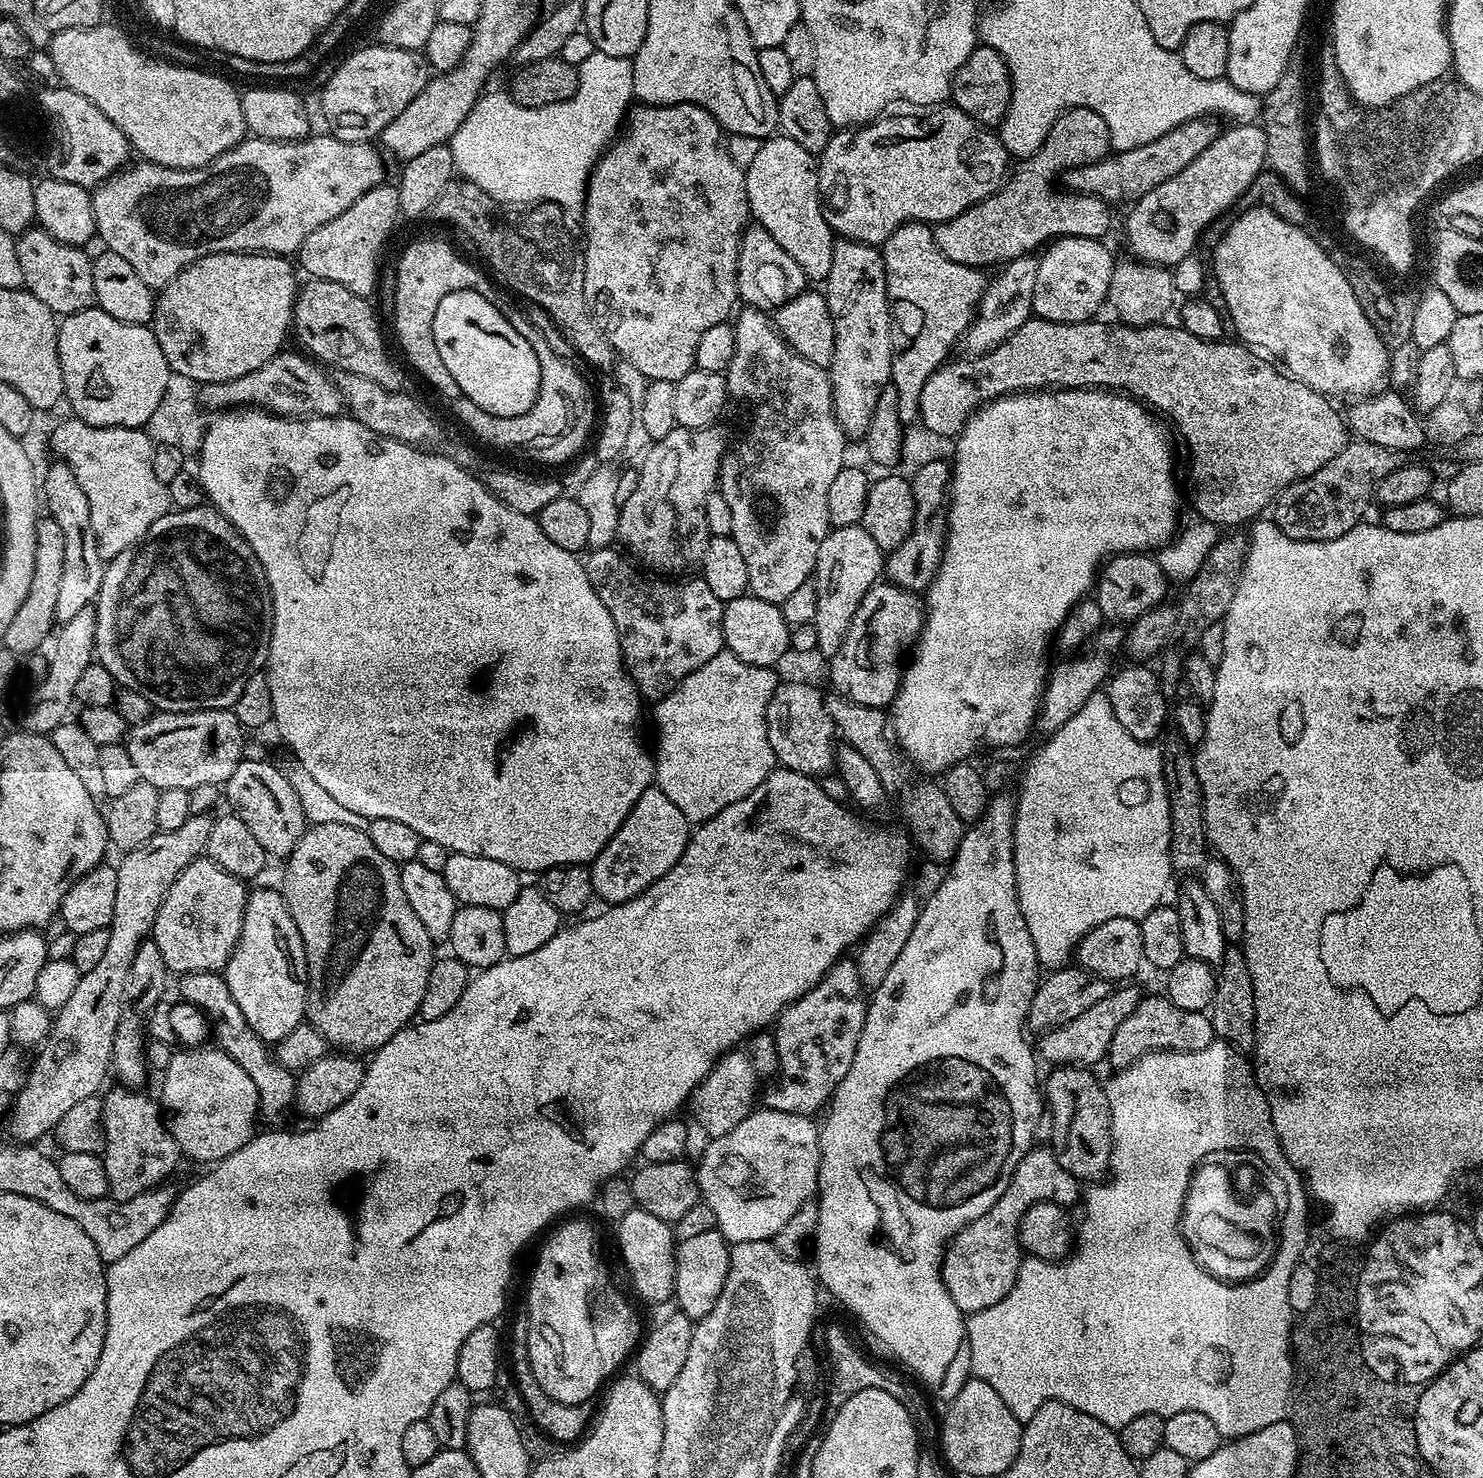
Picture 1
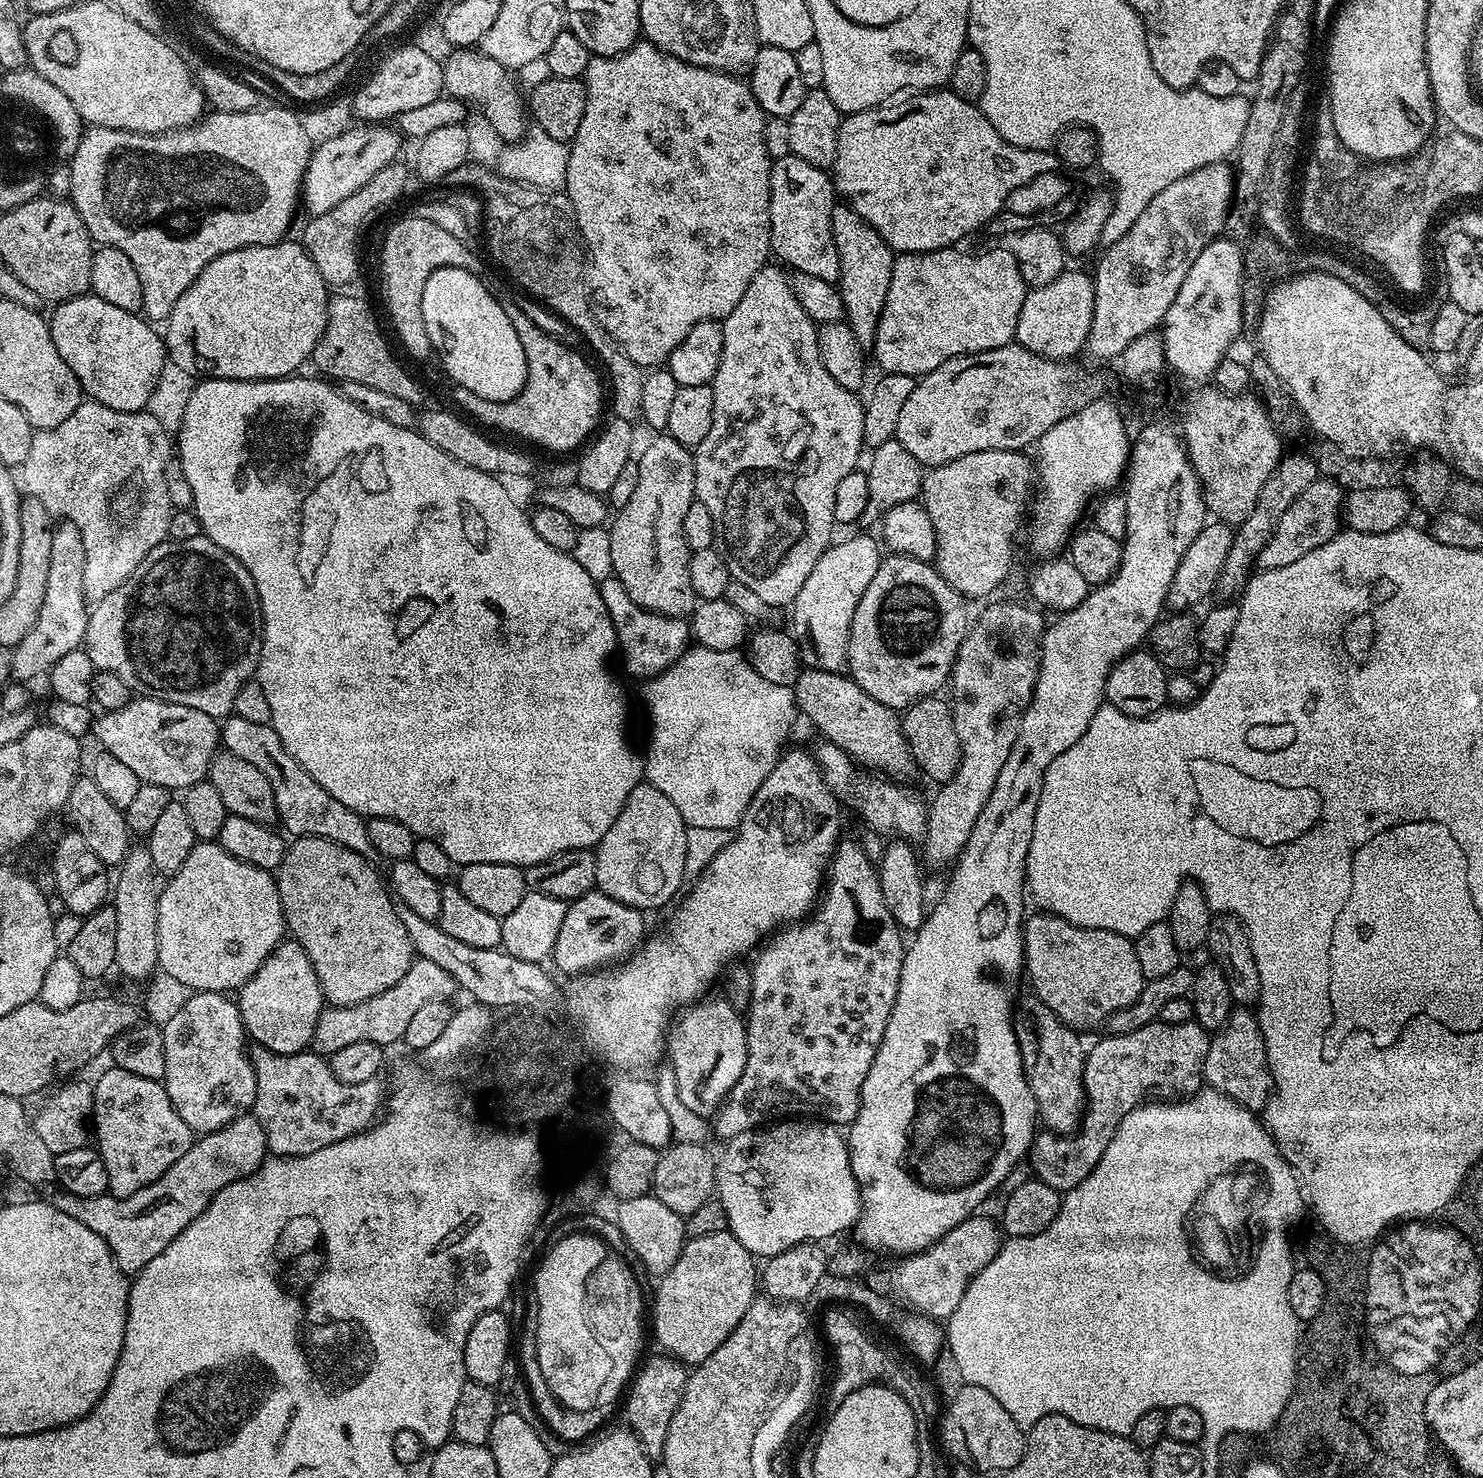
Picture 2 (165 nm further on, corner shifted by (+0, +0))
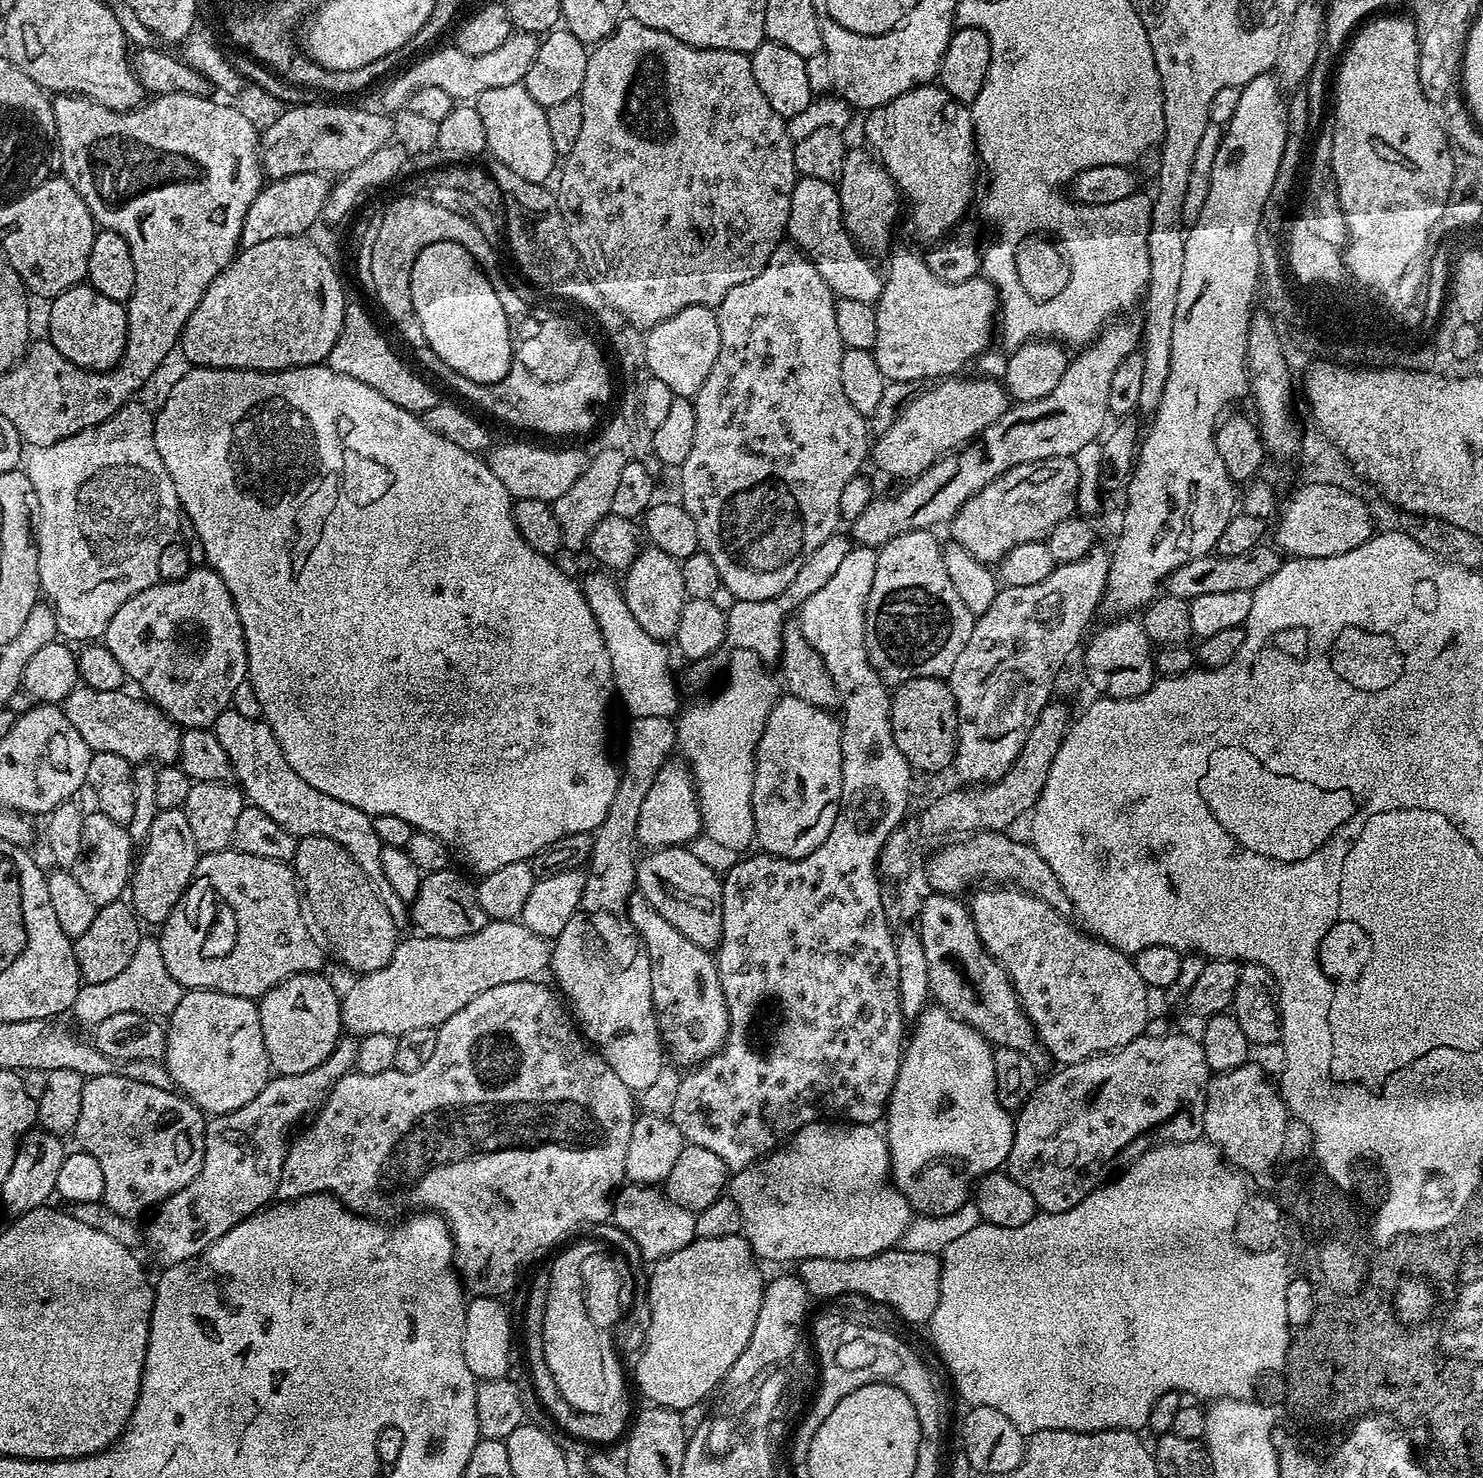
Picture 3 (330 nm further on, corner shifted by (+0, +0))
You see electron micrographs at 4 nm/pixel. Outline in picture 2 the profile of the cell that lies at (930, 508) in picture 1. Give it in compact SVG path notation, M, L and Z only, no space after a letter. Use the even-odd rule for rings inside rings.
M978 450L974 454L962 454L954 462L946 462L923 473L922 503L930 522L934 522L936 558L934 566L965 598L988 596L1008 576L1012 559L1016 556L1016 535L1026 524L1024 503L1034 496L1034 464L1023 451Z

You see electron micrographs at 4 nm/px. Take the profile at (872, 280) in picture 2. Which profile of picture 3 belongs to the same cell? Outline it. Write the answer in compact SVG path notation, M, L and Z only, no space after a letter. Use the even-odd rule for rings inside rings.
M849 147L845 151L838 191L844 225L860 251L872 258L887 253L893 247L892 231L896 228L896 215L902 212L902 197L884 165L867 147Z

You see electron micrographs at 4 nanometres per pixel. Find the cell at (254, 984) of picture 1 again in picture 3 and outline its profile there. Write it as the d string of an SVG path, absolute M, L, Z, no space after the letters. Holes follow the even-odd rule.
M300 972L296 976L278 982L278 986L274 986L267 994L259 997L258 1007L262 1022L262 1042L266 1042L268 1063L273 1073L281 1076L306 1074L306 1070L322 1066L322 1062L330 1058L336 1044L342 1039L338 988L336 992L335 986L320 972Z

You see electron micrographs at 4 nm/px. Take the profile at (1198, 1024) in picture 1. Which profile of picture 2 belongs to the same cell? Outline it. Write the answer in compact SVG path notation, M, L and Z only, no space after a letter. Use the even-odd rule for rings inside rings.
M1153 1022L1138 1030L1130 1030L1130 1034L1108 1034L1105 1037L1105 1040L1098 1041L1093 1048L1091 1045L1084 1058L1086 1111L1080 1127L1073 1136L1047 1130L1037 1131L1032 1138L1032 1146L1028 1149L1026 1160L1032 1164L1035 1179L1046 1182L1046 1186L1061 1194L1078 1186L1088 1177L1090 1170L1098 1166L1102 1154L1106 1154L1106 1146L1110 1146L1110 1138L1114 1138L1114 1130L1118 1130L1122 1118L1126 1118L1130 1110L1149 1102L1175 1102L1193 1096L1202 1087L1202 1073L1210 1039L1209 1033L1202 1025L1195 1022L1180 1025Z

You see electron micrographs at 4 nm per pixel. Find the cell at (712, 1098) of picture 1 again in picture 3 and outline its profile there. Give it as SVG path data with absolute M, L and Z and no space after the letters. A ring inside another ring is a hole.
M639 894L628 897L628 917L636 927L650 958L650 978L656 1021L667 1055L677 1065L699 1066L721 1051L728 1037L728 1011L713 953L694 946L686 934L678 934Z

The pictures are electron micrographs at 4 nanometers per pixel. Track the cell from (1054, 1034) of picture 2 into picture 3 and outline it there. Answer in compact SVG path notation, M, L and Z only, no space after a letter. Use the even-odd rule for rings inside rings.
M928 894L920 908L920 917L914 921L922 951L926 953L931 999L952 1016L969 1024L975 1032L981 1032L985 1040L998 1042L1001 1048L1019 1048L1037 1066L1049 1063L1050 1057L1024 1013L1006 970L986 950L982 938L978 938L972 913L962 901L954 896Z

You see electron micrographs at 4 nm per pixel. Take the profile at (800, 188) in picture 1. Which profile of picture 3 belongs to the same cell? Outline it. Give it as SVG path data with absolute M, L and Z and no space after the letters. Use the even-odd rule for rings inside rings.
M800 176L790 198L790 218L786 236L822 274L822 282L830 286L837 298L855 298L858 302L875 305L884 289L884 276L873 261L853 242L844 225L840 209L840 194L836 184L822 182L822 178Z

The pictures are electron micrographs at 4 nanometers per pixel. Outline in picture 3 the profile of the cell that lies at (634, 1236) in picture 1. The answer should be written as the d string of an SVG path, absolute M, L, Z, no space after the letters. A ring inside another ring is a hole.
M625 1183L615 1193L610 1220L632 1239L632 1244L640 1251L641 1258L649 1262L665 1260L670 1254L690 1246L697 1239L696 1213L682 1210L678 1202L670 1202L670 1198L663 1191L652 1186Z

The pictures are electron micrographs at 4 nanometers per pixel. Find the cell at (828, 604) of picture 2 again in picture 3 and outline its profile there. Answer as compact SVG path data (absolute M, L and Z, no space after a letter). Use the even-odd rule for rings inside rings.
M853 546L846 555L846 558L840 563L838 570L828 579L826 586L824 586L822 590L815 591L810 598L806 599L805 604L802 605L798 611L798 617L800 617L798 627L802 630L806 642L810 642L810 646L814 646L814 650L818 650L818 658L822 658L826 670L830 670L830 678L834 682L836 692L840 696L839 707L841 709L844 708L844 716L842 715L842 723L840 725L840 737L842 738L842 794L840 795L840 809L834 818L834 826L830 826L830 834L826 834L826 842L822 842L822 846L810 850L810 854L806 854L802 858L787 860L781 856L769 856L767 852L760 850L757 851L757 856L748 854L743 858L737 859L740 861L738 861L728 873L723 873L722 876L724 886L722 890L722 938L720 939L720 947L715 949L714 959L716 969L720 975L720 985L722 986L722 994L726 1002L726 1010L728 1011L728 1037L724 1040L724 1046L721 1051L714 1053L709 1060L705 1060L703 1064L693 1067L681 1075L680 1085L675 1095L670 1118L674 1122L674 1126L678 1126L678 1130L684 1135L687 1143L693 1144L694 1146L702 1146L706 1150L711 1150L714 1154L718 1154L718 1158L722 1158L722 1162L727 1164L729 1169L732 1170L747 1168L749 1164L756 1163L757 1160L767 1156L769 1152L781 1147L781 1145L785 1143L786 1138L791 1137L792 1133L800 1128L806 1127L808 1124L814 1123L816 1120L827 1121L829 1118L839 1118L841 1121L851 1122L853 1124L875 1125L877 1123L876 1119L878 1119L879 1116L881 1119L881 1117L885 1115L888 1099L894 1090L894 1082L898 1078L902 1049L906 1043L906 1021L900 1009L900 995L898 994L898 954L896 953L894 932L893 929L889 928L886 922L886 916L882 912L882 901L879 897L882 880L878 875L878 865L880 863L880 851L882 850L882 846L891 838L892 833L904 823L906 817L909 815L908 794L912 790L912 775L914 775L914 769L912 765L908 763L907 758L902 754L902 750L898 750L898 742L894 742L894 734L892 733L892 692L890 691L889 685L885 684L883 678L878 674L878 670L874 670L874 666L870 666L870 658L866 650L866 602L870 598L870 586L874 586L876 554L877 549Z

